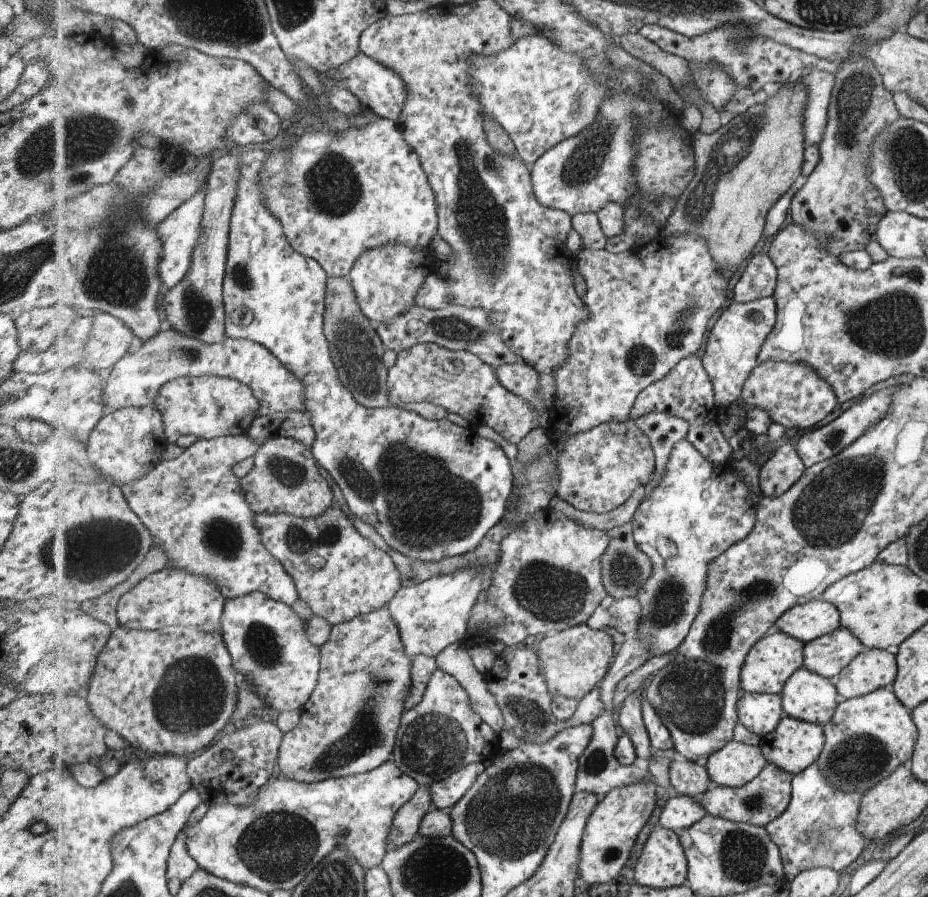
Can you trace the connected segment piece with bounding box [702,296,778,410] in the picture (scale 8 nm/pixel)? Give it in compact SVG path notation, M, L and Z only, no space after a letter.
M765 297L750 303L734 302L727 307L722 315L716 320L708 335L705 352L702 361L708 375L712 378L714 384L714 404L717 409L726 408L729 410L731 406L739 398L742 398L744 386L749 380L750 374L754 368L760 363L759 355L763 343L767 337L774 331L778 319L778 304L775 297Z

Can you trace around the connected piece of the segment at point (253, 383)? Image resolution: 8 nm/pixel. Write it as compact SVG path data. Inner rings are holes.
M168 329L157 333L152 339L142 343L139 352L133 356L124 356L115 366L109 386L105 388L105 402L113 406L113 410L124 409L125 406L137 406L137 408L155 405L158 392L165 384L179 377L202 377L205 375L219 375L229 377L251 387L254 395L261 404L262 412L259 416L267 416L271 413L306 412L306 386L303 381L289 370L282 361L272 353L270 349L251 339L232 339L228 336L223 342L207 344L195 337Z

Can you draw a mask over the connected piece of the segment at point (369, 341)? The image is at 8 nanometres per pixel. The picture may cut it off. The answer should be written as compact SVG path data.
M330 277L326 298L325 332L333 364L343 384L354 393L355 400L368 409L393 405L388 395L388 372L382 356L386 346L376 323L360 307L354 285L348 277Z

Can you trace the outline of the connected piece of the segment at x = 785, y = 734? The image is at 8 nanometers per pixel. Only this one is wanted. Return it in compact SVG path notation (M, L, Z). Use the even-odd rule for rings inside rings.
M785 715L777 730L762 737L760 744L769 762L779 765L779 768L798 775L813 763L817 762L826 747L824 727L815 723L799 720Z

